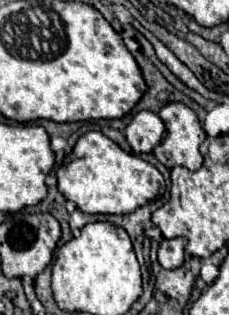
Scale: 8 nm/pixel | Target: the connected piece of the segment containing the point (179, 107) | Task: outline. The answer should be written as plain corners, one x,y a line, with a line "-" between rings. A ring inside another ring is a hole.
183,103
165,105
159,111
159,117
165,123
165,137
153,149
155,157
167,167
183,165
191,171
203,165
203,157
199,153
199,145
205,141
205,131
197,119
197,115

